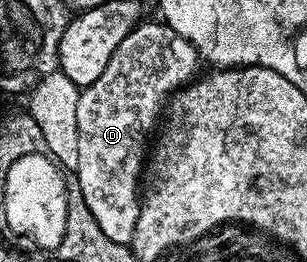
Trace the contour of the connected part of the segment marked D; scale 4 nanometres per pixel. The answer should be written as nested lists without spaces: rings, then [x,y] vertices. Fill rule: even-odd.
[[[139,22],[138,26],[116,45],[116,53],[108,61],[104,73],[92,81],[92,85],[81,88],[76,105],[76,129],[80,133],[80,153],[76,178],[80,193],[84,195],[84,205],[92,209],[96,225],[104,232],[104,237],[117,243],[130,244],[136,229],[140,206],[140,180],[144,175],[144,164],[148,159],[148,148],[152,136],[159,126],[164,108],[174,92],[193,83],[199,74],[200,56],[194,44],[188,42],[180,33],[176,33],[165,22]]]

